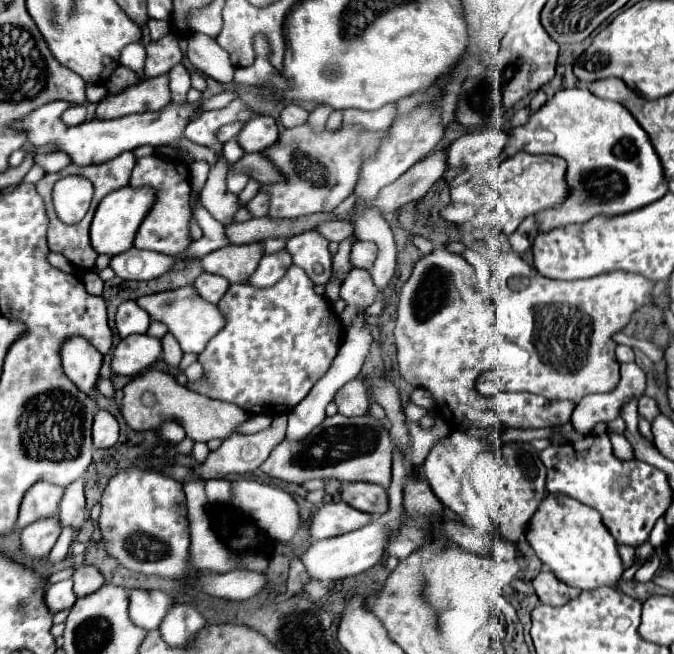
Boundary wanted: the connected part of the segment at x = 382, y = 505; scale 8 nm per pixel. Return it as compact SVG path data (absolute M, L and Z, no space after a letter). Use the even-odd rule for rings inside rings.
M347 482L341 488L341 498L349 506L379 516L389 510L389 498L387 490L377 484L365 484L365 482Z

